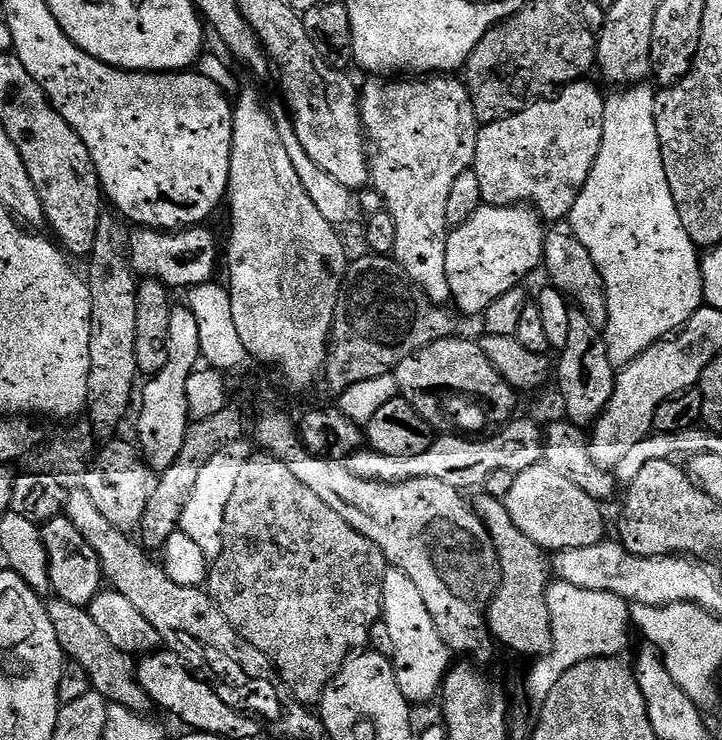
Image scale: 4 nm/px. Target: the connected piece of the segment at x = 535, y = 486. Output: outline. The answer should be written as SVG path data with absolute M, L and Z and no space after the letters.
M541 462L538 466L530 466L530 470L515 473L511 480L508 496L503 497L506 510L510 510L514 526L539 548L555 554L567 548L594 546L605 539L601 501L590 498L586 490L573 486L567 478L561 478L548 464Z

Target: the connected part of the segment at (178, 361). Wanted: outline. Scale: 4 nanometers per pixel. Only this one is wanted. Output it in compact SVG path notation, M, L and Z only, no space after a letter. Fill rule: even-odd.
M186 306L173 307L170 314L170 335L166 342L166 366L147 381L144 393L139 393L140 425L136 432L140 435L138 447L148 465L153 470L169 468L182 450L186 430L190 423L188 403L186 402L186 382L190 374L197 371L201 363L198 321Z

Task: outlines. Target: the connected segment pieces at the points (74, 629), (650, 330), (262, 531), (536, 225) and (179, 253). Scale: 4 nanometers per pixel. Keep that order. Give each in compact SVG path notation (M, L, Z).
M59 598L49 599L47 605L50 622L54 622L54 634L58 634L58 646L71 663L82 666L82 670L86 670L94 691L102 694L109 704L126 706L131 712L147 713L150 701L146 690L142 690L136 677L136 664L133 657L118 650L118 646L114 646L114 642L110 642L106 634L102 634L94 618L90 618L87 608L70 606L70 602Z
M641 82L627 90L617 91L620 92L617 96L607 97L602 146L594 170L590 170L590 178L586 178L586 186L582 194L578 194L578 202L574 202L574 210L567 218L574 234L578 234L578 242L586 246L598 274L602 276L608 303L608 321L602 335L614 366L629 364L652 344L669 339L705 303L700 274L702 256L690 234L686 234L682 218L678 218L674 194L670 194L670 182L666 182L666 166L662 166L662 146L654 122L657 89L648 86Z
M254 454L242 466L234 495L226 505L222 554L211 561L206 591L250 646L262 650L284 679L291 699L305 706L319 705L332 679L349 656L369 643L370 630L382 620L384 575L390 565L382 550L362 538L346 518L330 510L287 468L286 462L267 454Z
M482 206L462 226L451 229L446 246L446 278L450 282L451 303L468 316L479 317L506 290L519 288L544 259L545 221L528 206L493 208Z
M208 226L176 231L137 227L128 237L128 258L137 277L158 280L169 289L187 290L209 283L216 272L216 236Z

